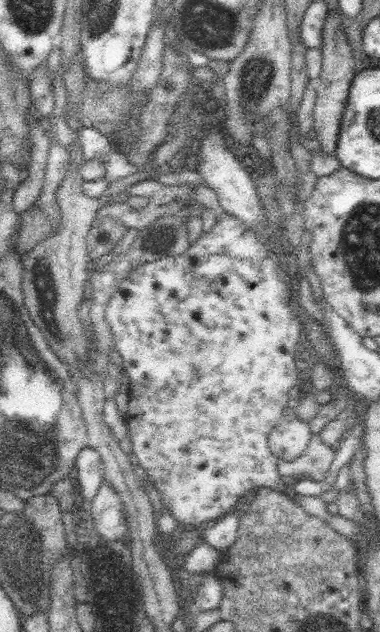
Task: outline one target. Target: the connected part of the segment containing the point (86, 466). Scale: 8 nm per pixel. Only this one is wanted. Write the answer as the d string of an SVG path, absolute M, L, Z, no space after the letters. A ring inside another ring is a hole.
M85 446L76 457L73 476L75 477L76 484L82 488L82 497L84 497L84 500L93 501L96 494L98 494L100 485L104 481L104 461L93 448Z

